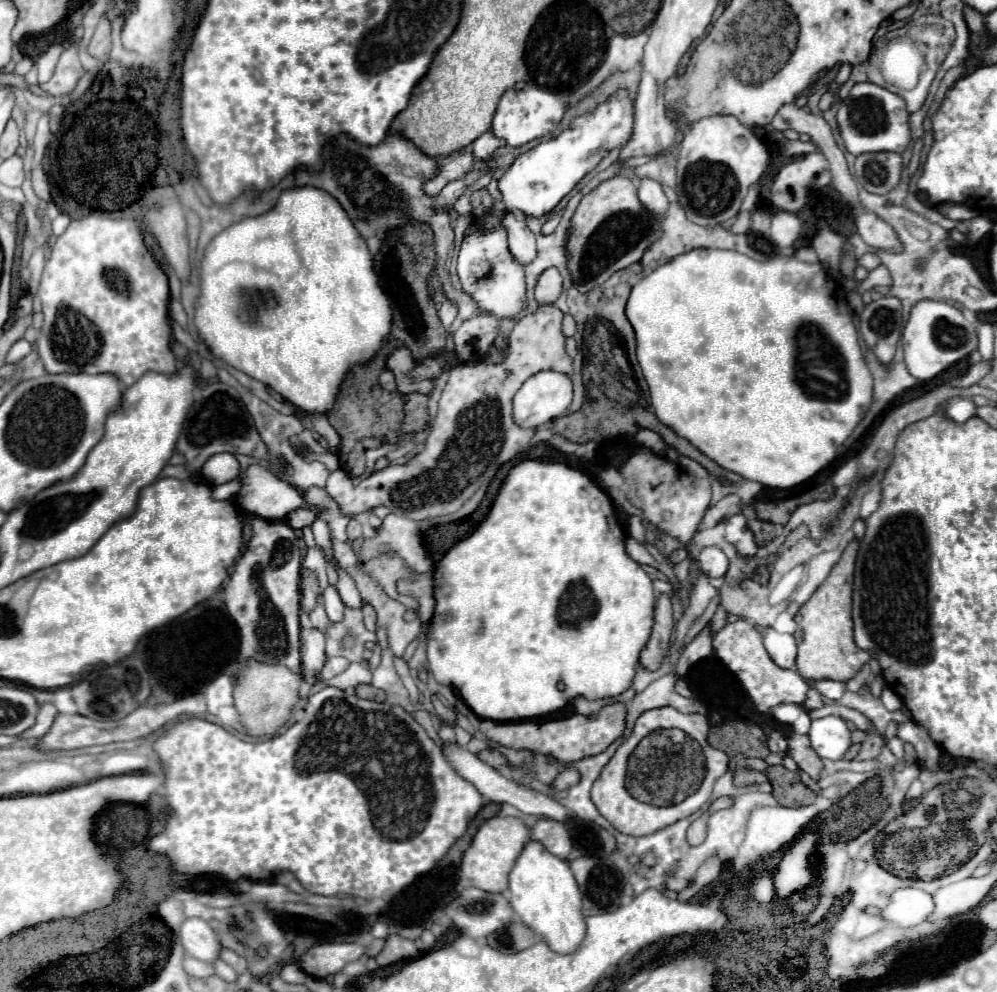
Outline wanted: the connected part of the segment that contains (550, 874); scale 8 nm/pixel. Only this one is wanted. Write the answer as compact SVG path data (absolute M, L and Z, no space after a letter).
M529 839L509 873L509 903L519 919L529 925L557 953L573 953L585 937L581 891L565 859L549 853L539 841Z

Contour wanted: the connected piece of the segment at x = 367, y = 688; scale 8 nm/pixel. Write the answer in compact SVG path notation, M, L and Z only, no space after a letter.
M357 685L355 693L357 693L361 699L371 699L371 701L383 701L383 699L385 699L385 693L379 691L379 689L373 687L373 685Z

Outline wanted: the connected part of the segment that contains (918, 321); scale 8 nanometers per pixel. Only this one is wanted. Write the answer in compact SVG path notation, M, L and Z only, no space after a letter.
M919 301L903 331L903 353L909 373L919 381L929 381L953 363L961 361L977 349L977 327L963 315L961 309L947 301Z

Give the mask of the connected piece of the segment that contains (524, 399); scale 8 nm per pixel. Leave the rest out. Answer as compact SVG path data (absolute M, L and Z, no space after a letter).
M541 371L529 377L513 399L513 417L519 425L539 427L565 415L573 401L573 385L567 373Z

